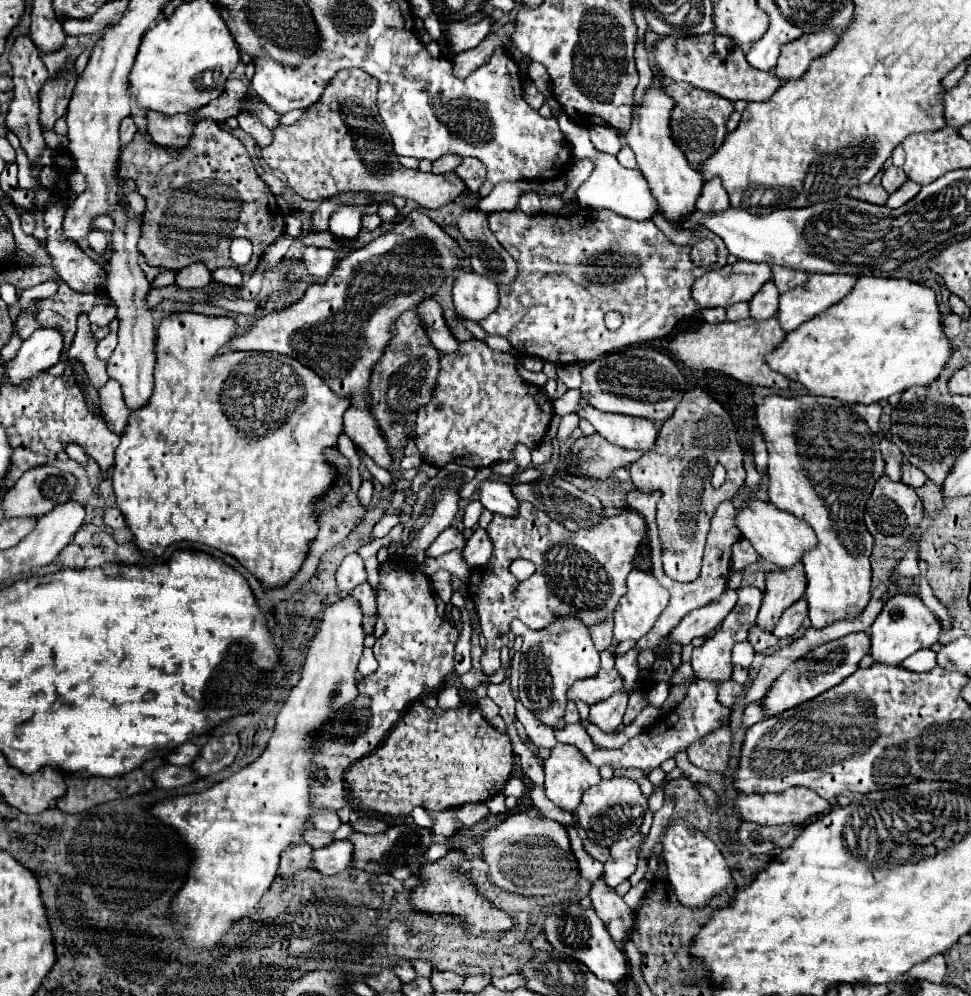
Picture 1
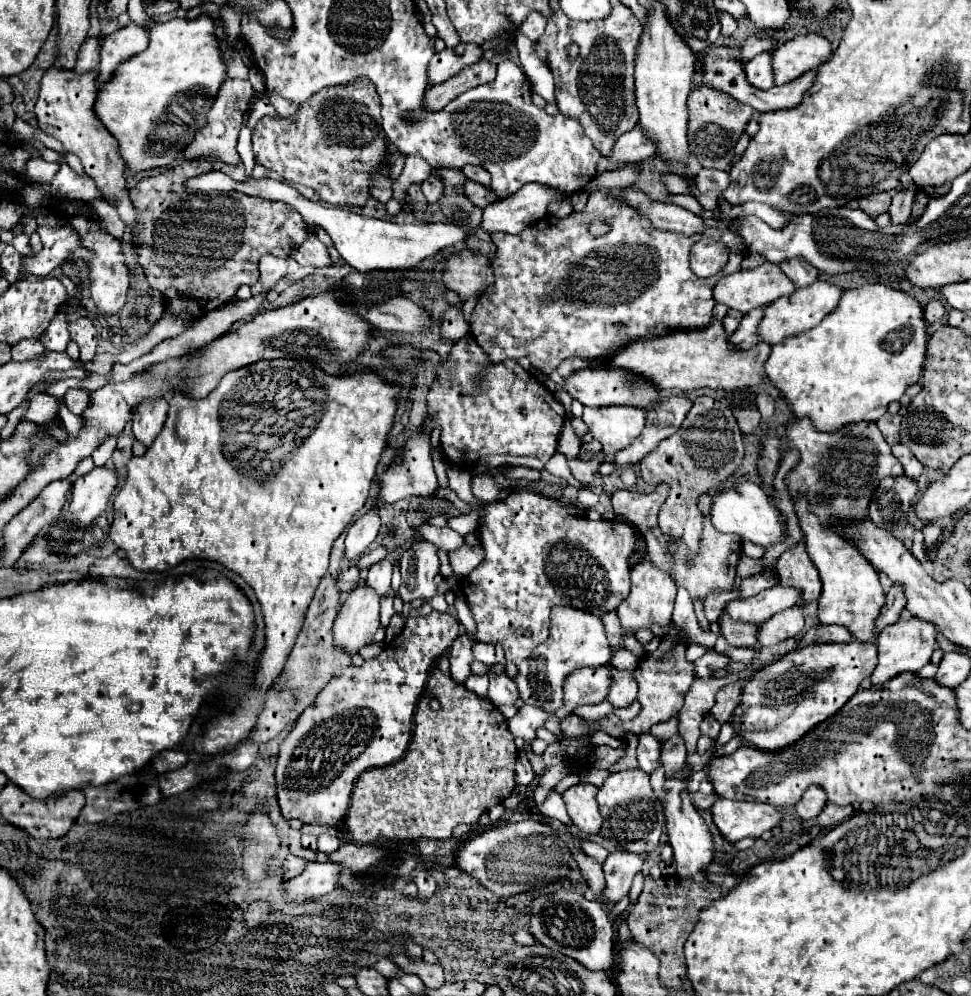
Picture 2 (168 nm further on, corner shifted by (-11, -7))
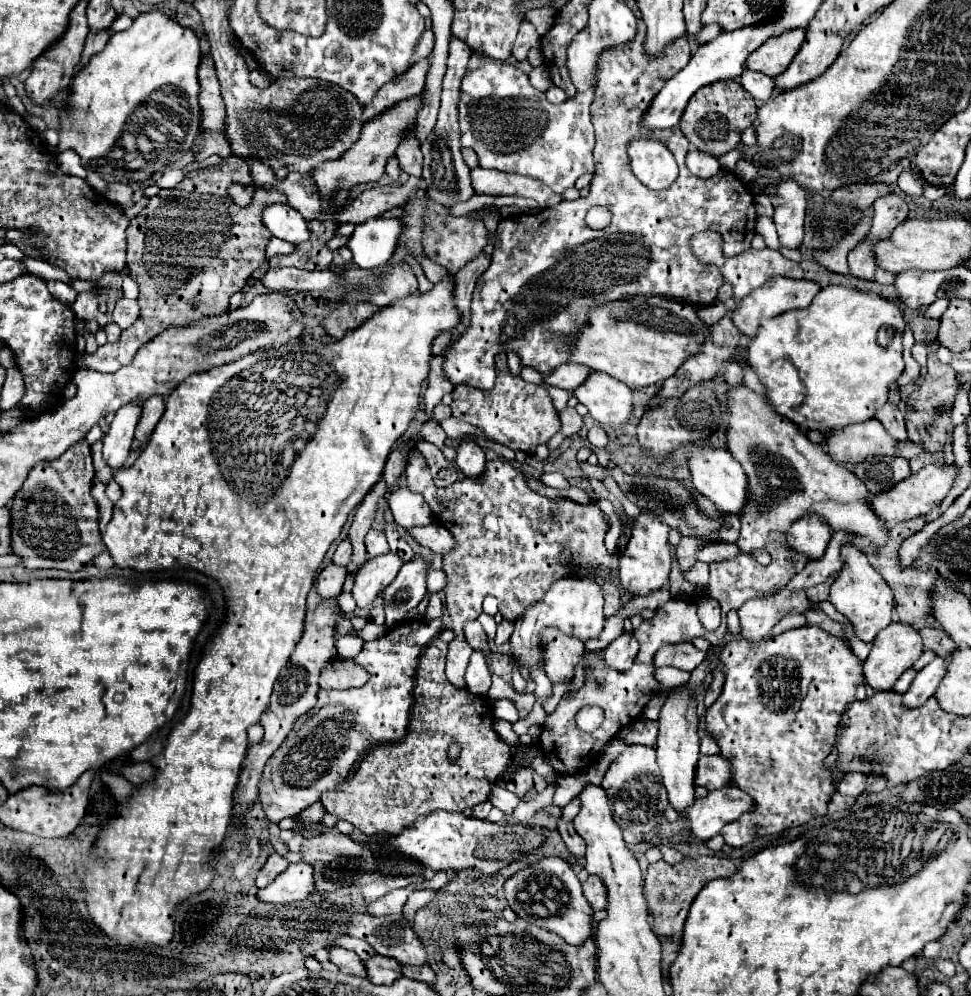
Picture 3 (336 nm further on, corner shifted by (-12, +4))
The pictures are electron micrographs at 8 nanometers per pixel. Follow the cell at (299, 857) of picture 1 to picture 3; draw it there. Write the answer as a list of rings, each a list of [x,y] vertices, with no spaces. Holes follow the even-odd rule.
[[[271,853],[271,855],[267,857],[263,869],[259,871],[259,875],[257,875],[257,879],[255,879],[255,885],[257,885],[259,889],[267,887],[281,871],[287,869],[287,865],[289,865],[289,863],[287,863],[279,853]]]

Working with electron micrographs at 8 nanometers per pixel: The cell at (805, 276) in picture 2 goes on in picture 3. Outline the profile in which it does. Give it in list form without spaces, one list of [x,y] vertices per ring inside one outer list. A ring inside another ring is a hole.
[[[793,179],[779,181],[769,193],[773,203],[775,227],[783,247],[799,249],[803,241],[803,217],[805,217],[805,189]]]

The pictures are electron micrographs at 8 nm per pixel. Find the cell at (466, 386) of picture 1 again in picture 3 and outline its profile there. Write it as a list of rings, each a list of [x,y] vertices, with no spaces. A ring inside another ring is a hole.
[[[506,352],[497,354],[495,363],[498,368],[501,368],[493,389],[483,391],[483,389],[471,389],[463,385],[453,389],[453,403],[451,403],[453,417],[467,421],[475,427],[481,427],[491,441],[507,445],[513,451],[523,451],[531,455],[535,453],[537,445],[547,443],[561,429],[561,421],[543,385],[533,385],[523,381],[519,375],[517,377],[509,375],[507,367],[503,366],[506,364]]]

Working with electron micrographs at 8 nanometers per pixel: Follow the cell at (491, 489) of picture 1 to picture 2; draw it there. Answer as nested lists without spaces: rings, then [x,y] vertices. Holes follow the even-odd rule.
[[[474,476],[472,478],[472,492],[478,500],[482,500],[484,504],[492,504],[500,500],[502,488],[498,486],[498,482],[494,478],[488,476]]]

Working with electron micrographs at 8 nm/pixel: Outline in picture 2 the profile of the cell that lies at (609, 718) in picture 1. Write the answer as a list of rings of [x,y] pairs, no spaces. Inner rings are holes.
[[[614,672],[614,684],[606,700],[614,708],[626,708],[636,700],[636,694],[638,694],[638,686],[636,686],[634,676],[628,672]]]

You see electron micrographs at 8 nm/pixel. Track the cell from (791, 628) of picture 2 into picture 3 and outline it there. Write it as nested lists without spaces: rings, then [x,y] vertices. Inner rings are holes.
[[[781,587],[769,599],[749,599],[737,609],[741,623],[741,637],[747,641],[759,641],[789,613],[805,613],[809,599],[805,591],[789,591]]]

